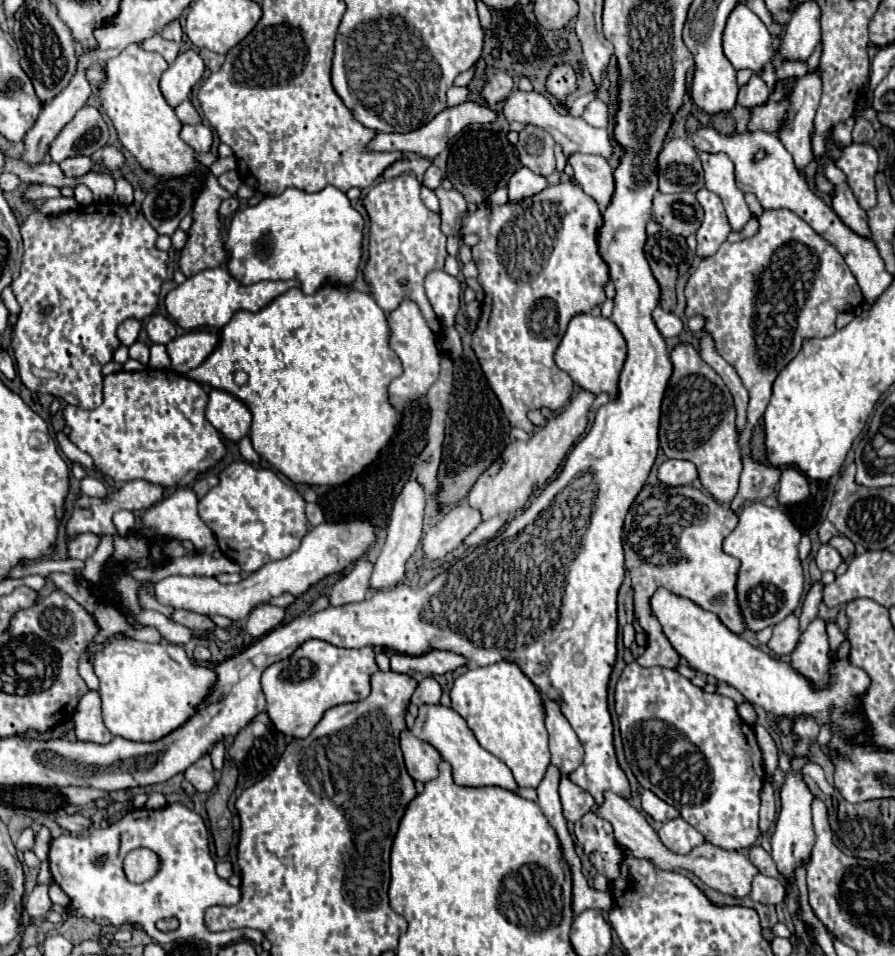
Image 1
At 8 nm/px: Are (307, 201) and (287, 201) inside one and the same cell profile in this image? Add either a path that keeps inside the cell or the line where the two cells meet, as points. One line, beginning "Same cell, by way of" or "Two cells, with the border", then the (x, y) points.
Same cell, by way of (298, 205)

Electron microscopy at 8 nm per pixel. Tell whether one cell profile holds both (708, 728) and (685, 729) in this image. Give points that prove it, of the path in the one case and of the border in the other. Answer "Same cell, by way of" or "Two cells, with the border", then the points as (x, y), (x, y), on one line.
Same cell, by way of (702, 731)

